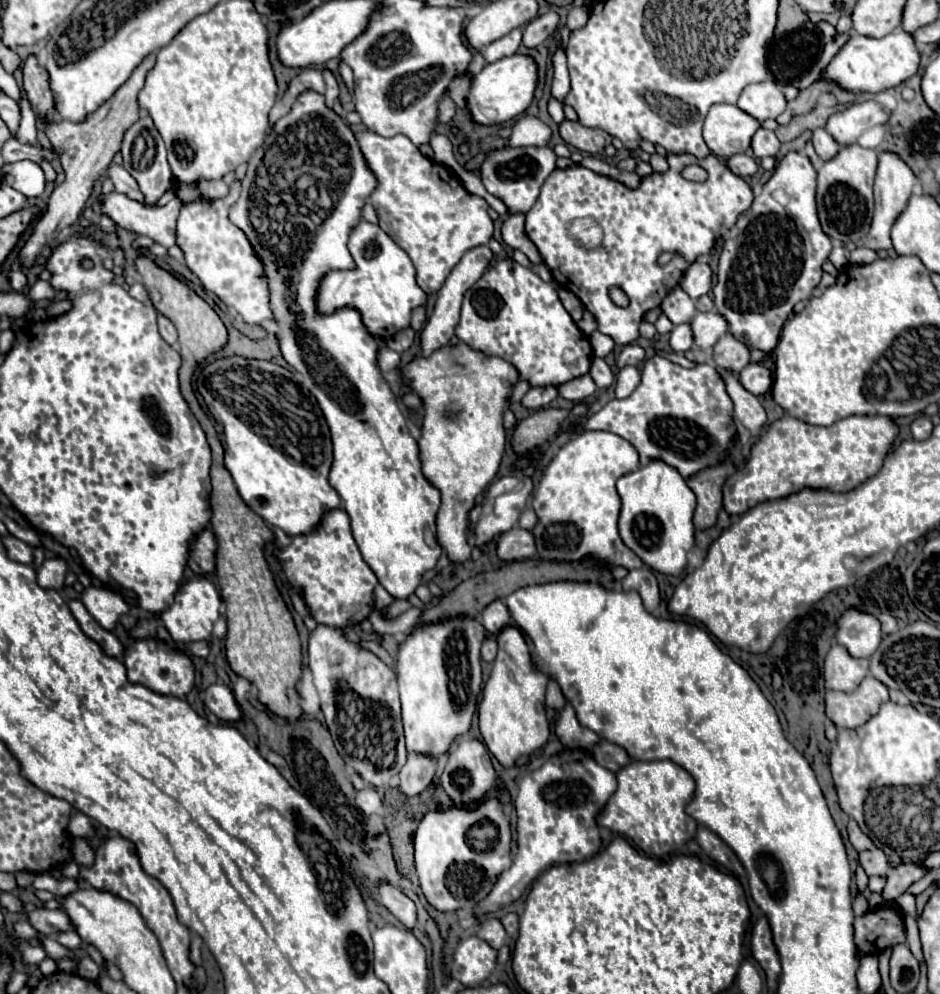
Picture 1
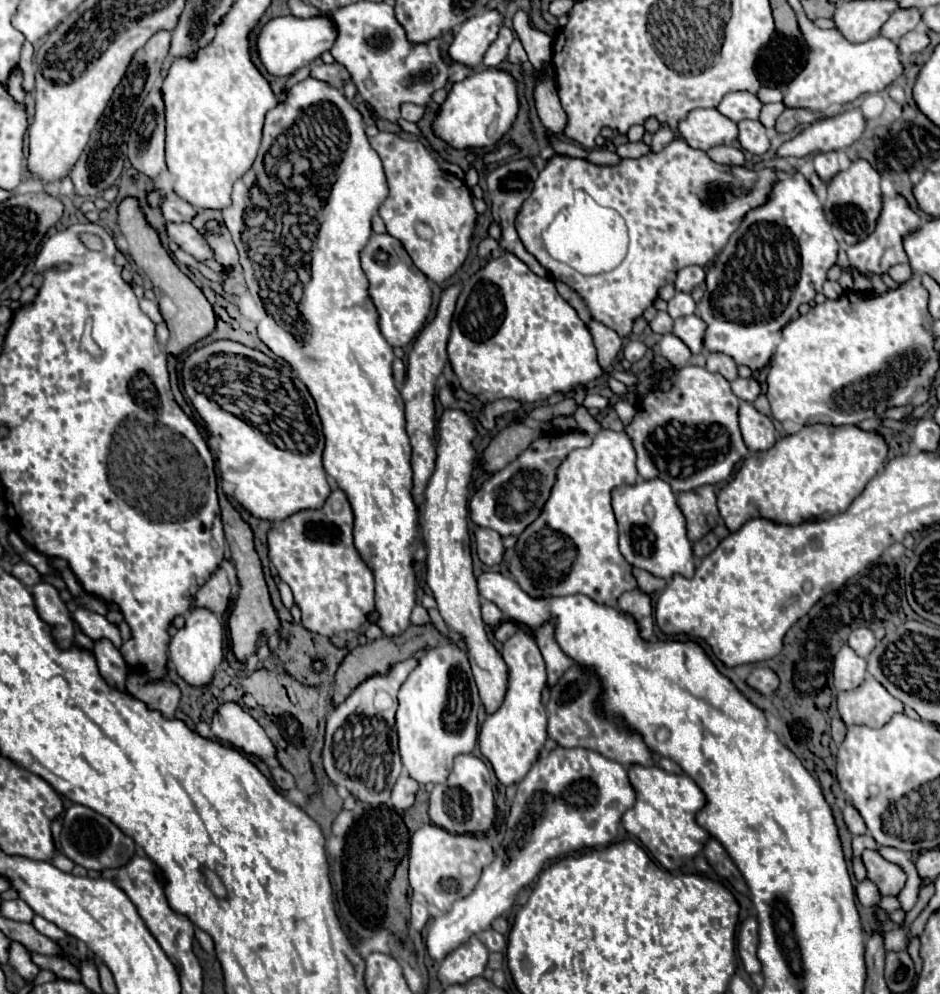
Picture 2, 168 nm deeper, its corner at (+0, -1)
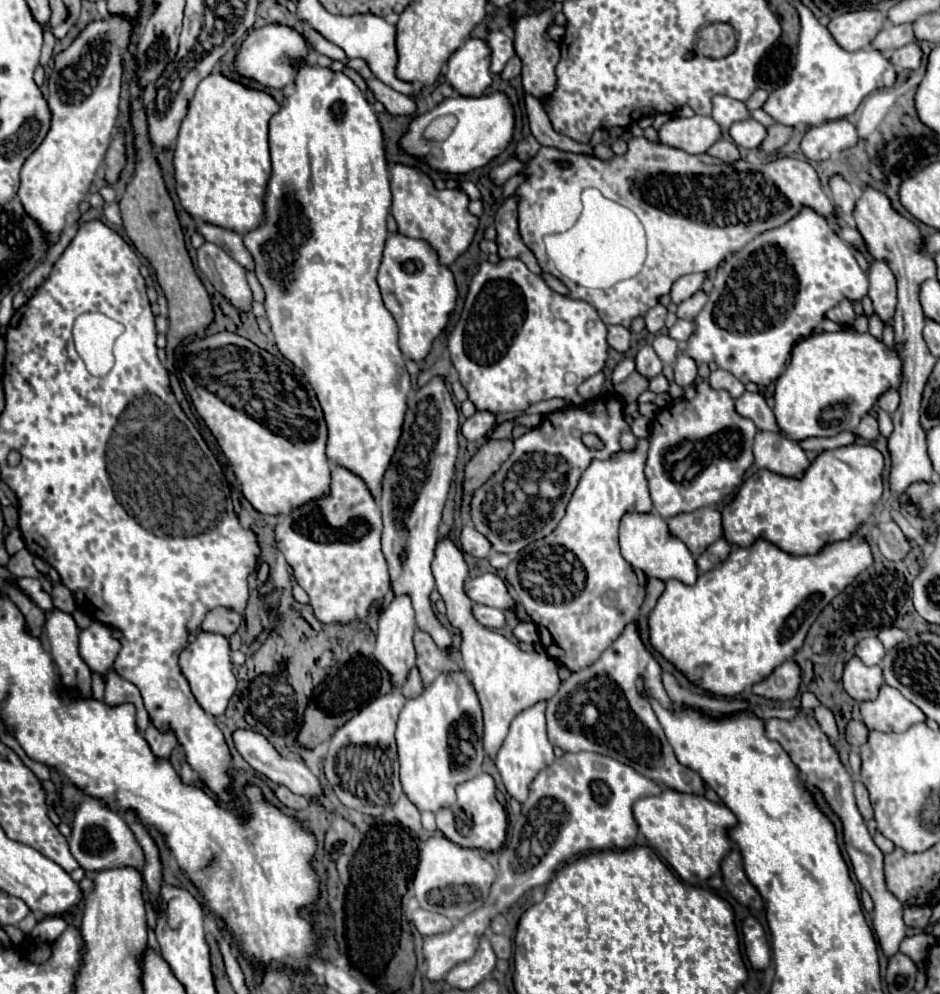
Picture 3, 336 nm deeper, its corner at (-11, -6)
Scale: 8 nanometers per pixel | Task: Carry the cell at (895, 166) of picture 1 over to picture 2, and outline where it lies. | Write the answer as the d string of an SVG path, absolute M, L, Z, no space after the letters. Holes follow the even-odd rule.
M901 196L883 198L883 210L881 210L881 216L879 216L875 232L869 234L863 242L857 242L855 246L847 248L847 258L849 258L851 266L863 276L867 276L867 274L883 276L883 274L887 274L887 270L893 264L907 264L909 258L905 254L905 248L903 248L903 238L909 232L921 228L921 224L923 224L923 220L907 206L905 198L901 198Z

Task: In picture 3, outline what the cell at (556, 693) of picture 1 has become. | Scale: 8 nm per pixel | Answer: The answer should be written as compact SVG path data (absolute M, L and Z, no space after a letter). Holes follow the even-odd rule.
M638 439L636 447L630 451L622 449L606 461L594 459L594 463L590 463L590 467L582 473L582 479L558 527L548 537L534 541L534 549L524 551L522 563L510 563L506 569L506 577L514 587L522 607L538 627L546 653L572 673L594 663L598 655L624 631L624 625L640 615L640 607L644 603L644 585L638 579L634 567L620 553L618 525L626 511L648 513L652 509L648 483L644 477L646 457L648 439Z

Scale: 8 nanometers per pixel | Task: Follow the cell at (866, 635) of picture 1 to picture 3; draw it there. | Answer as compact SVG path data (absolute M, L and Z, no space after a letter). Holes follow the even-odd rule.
M866 637L858 643L856 655L866 663L866 665L878 665L884 657L884 645L878 641L878 637Z

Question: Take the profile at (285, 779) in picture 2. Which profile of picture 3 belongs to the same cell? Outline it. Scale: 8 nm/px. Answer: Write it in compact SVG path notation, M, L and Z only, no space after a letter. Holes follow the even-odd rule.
M276 785L276 789L274 789L274 793L278 795L278 799L286 805L286 807L290 807L290 809L306 809L308 805L310 805L310 801L306 799L306 797L300 797L300 795L294 795L288 787L282 787L282 785Z

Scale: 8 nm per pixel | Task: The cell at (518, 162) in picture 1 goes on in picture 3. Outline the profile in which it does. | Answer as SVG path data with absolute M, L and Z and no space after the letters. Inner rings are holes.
M510 195L508 199L504 199L504 203L500 205L500 209L496 211L496 243L498 243L498 255L502 259L510 259L516 257L520 261L524 261L524 265L536 273L542 275L542 269L534 257L534 253L522 243L520 233L518 233L518 195Z

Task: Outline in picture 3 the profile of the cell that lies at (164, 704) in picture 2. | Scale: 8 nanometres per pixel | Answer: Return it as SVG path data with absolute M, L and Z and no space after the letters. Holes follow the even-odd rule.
M150 723L150 727L144 731L144 737L150 743L150 749L156 757L168 757L172 753L172 749L176 747L176 735L172 729L168 731L160 731L158 727L154 727Z

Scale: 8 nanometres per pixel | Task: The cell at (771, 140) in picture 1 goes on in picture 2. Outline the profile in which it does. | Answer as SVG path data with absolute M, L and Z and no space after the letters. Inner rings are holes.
M739 120L737 128L739 128L737 140L743 150L747 150L751 154L765 154L769 150L769 136L767 136L767 130L761 122Z

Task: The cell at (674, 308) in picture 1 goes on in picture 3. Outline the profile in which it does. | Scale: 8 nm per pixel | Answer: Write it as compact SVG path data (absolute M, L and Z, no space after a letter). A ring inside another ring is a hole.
M698 291L698 293L694 293L690 299L686 299L686 301L682 301L680 305L678 305L678 311L676 311L676 315L680 317L680 319L694 319L698 313L700 313L700 309L704 307L704 303L708 301L708 297L704 295L704 291Z

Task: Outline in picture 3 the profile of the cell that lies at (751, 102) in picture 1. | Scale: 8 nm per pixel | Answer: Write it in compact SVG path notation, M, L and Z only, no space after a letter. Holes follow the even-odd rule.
M716 95L716 97L712 99L712 103L714 103L712 117L718 121L718 125L720 125L724 131L730 129L730 125L736 123L736 121L752 119L750 109L746 107L744 101L730 99L730 97L726 97L726 95Z

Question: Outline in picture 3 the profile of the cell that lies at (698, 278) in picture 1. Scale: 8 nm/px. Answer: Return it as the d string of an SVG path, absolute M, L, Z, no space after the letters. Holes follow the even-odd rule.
M690 273L690 275L680 277L672 287L672 293L670 293L672 301L678 305L686 301L688 297L692 297L696 291L700 291L704 279L706 279L706 273Z

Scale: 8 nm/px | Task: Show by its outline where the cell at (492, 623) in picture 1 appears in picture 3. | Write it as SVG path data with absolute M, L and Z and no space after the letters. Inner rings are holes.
M474 605L474 617L490 629L500 629L504 625L504 611L496 609L496 607L488 607L488 605Z

